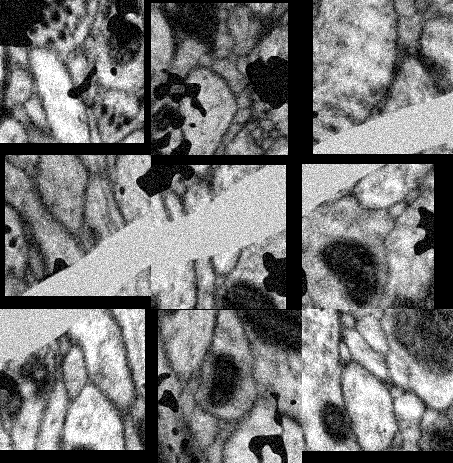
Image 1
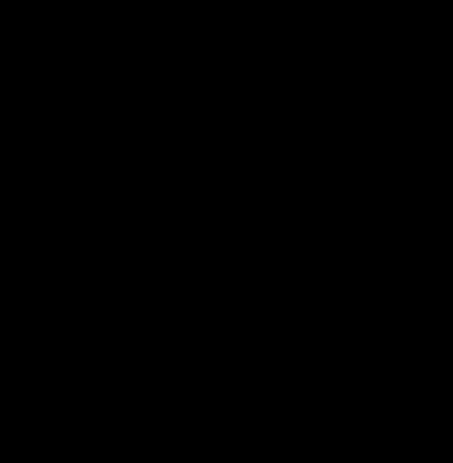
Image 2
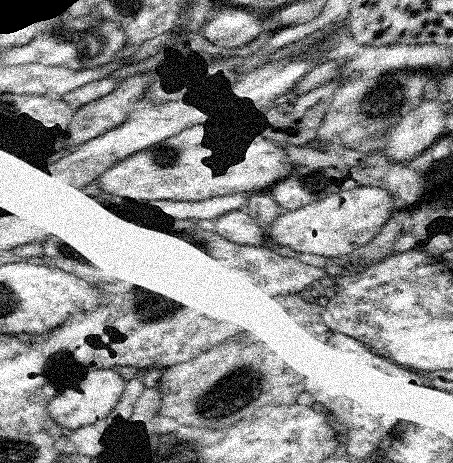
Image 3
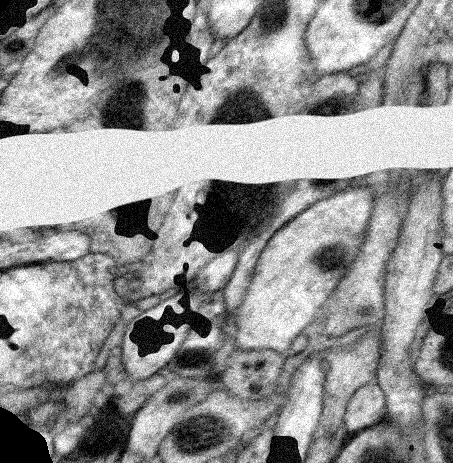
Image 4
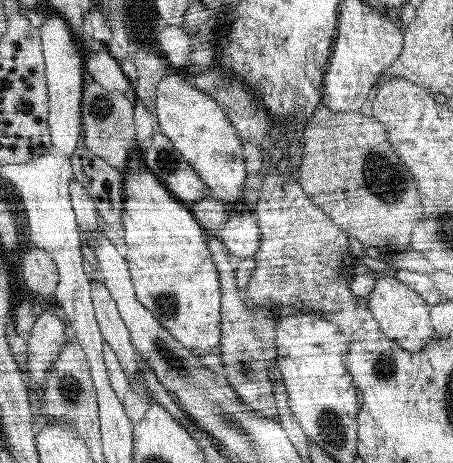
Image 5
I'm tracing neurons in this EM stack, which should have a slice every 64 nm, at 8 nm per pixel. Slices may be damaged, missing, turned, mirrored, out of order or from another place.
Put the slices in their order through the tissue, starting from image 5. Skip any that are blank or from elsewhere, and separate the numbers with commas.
5, 3, 1, 4

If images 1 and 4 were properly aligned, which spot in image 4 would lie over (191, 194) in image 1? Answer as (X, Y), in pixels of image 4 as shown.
(210, 285)

